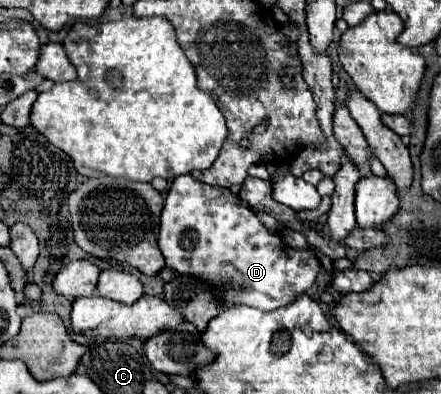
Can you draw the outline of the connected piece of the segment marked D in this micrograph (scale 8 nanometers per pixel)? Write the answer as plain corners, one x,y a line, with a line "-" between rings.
191,174
177,176
165,198
159,226
159,248
165,256
165,262
179,274
191,274
209,280
213,284
213,292
219,294
219,300
225,306
247,304
259,310
275,310
287,306
299,294
307,292
307,288
315,282
321,264
311,250
289,250
281,236
267,232
259,218
237,202
239,198
227,188
203,184
191,178

